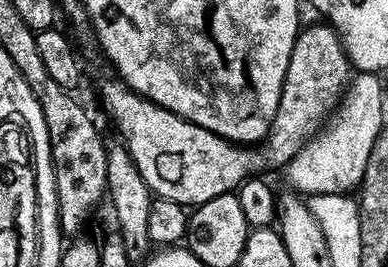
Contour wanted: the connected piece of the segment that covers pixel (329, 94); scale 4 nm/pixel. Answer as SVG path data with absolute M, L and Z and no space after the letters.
M329 24L311 26L300 29L295 37L295 47L289 60L287 80L283 83L281 100L277 104L277 112L273 116L273 124L267 137L258 148L248 148L243 144L232 144L227 139L201 128L197 124L187 122L181 116L169 112L164 106L158 106L143 98L135 90L130 90L118 77L110 76L99 86L99 98L107 109L113 125L119 129L121 142L126 146L133 164L144 178L145 184L152 195L165 200L173 200L185 208L194 208L213 200L222 194L238 191L244 181L252 176L262 175L263 169L271 170L274 166L286 167L293 156L310 138L319 133L321 127L328 121L329 115L336 109L337 103L346 94L351 85L353 67L343 49L343 40L337 31Z

